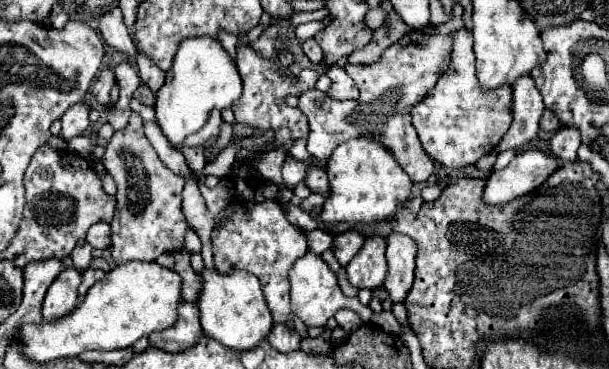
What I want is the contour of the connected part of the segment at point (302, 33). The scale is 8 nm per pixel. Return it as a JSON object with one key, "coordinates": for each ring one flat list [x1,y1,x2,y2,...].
{"coordinates":[[328,19,324,21,312,21,308,23,304,23,299,25,296,30,295,34,300,43,305,42,307,39,313,38,316,33,318,33,321,29,323,29,327,23,329,22]]}

